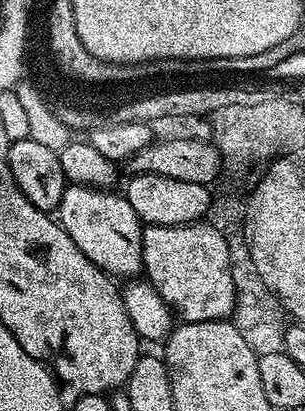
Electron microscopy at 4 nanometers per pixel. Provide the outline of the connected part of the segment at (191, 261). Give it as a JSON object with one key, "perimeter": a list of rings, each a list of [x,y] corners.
{"perimeter":[[[203,220],[190,225],[144,225],[142,235],[143,272],[147,280],[162,295],[168,308],[181,322],[223,321],[233,316],[236,305],[238,283],[232,278],[234,263],[230,259],[227,236],[215,229],[217,226],[204,225]]]}

